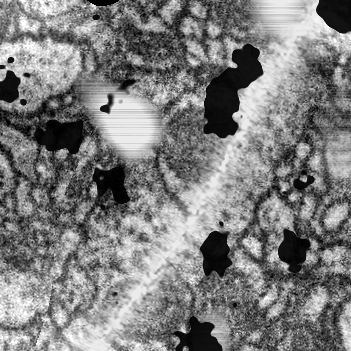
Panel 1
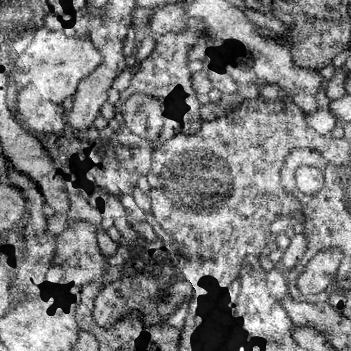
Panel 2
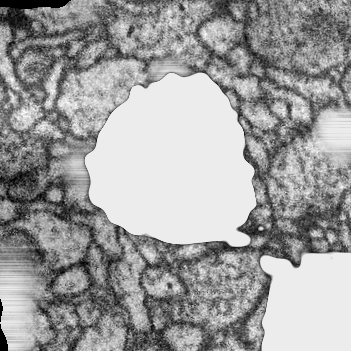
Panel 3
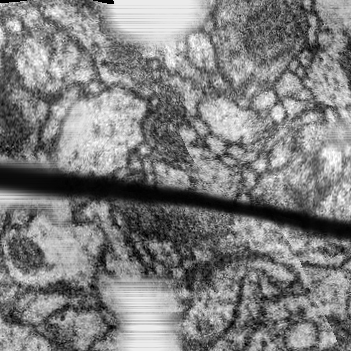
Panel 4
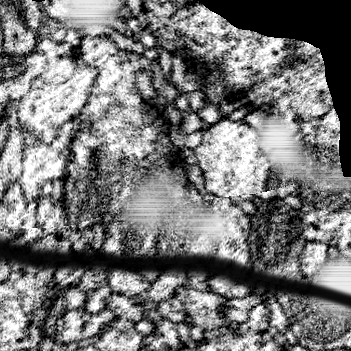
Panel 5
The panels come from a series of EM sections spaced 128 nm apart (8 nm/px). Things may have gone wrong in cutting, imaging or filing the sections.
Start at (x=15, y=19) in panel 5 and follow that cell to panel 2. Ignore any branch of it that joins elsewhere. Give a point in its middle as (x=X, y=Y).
(x=77, y=252)

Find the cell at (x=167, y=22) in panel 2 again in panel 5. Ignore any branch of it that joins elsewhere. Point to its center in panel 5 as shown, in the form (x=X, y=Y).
(x=314, y=256)

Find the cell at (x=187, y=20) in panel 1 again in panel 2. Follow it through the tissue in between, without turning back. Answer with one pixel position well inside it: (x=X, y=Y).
(x=201, y=84)

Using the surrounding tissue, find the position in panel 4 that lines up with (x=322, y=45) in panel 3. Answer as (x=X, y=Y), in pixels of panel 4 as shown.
(x=281, y=45)

